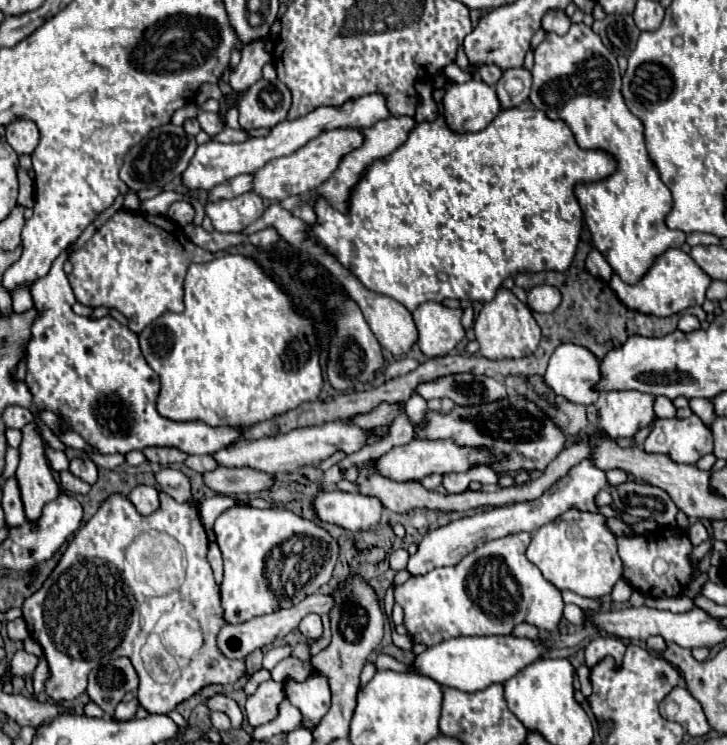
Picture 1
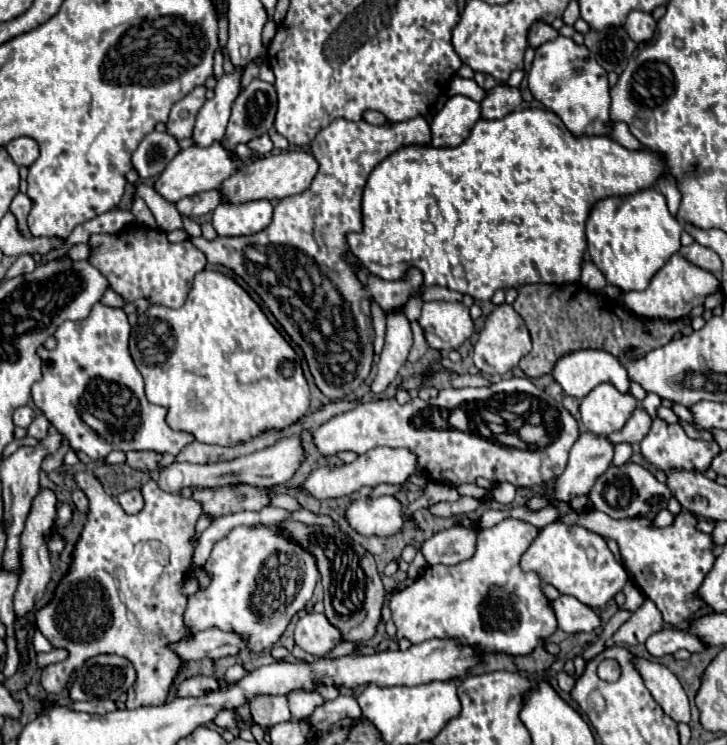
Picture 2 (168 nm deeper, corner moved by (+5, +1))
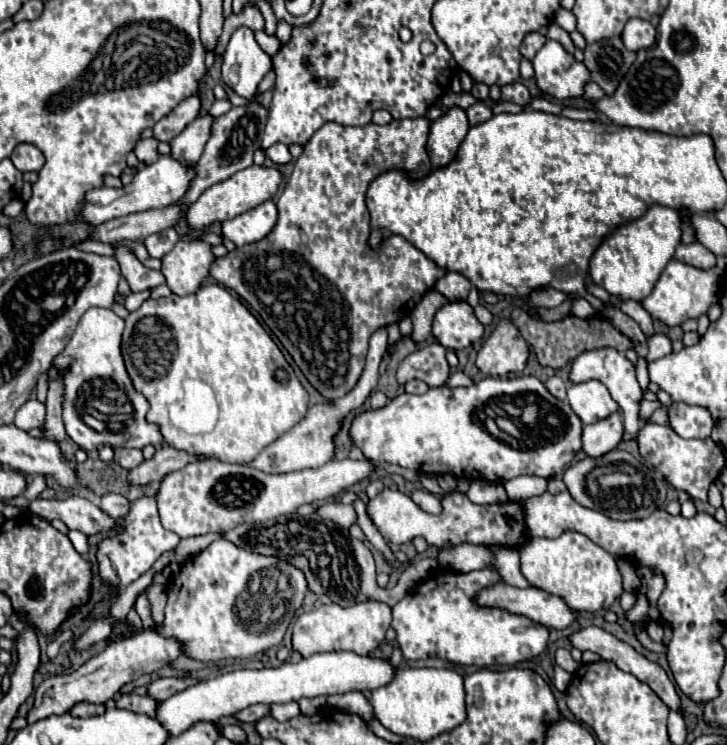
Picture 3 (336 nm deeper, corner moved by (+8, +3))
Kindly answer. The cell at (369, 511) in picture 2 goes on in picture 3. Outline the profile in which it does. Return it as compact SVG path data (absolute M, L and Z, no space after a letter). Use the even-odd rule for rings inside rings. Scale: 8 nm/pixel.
M383 489L377 497L369 499L367 515L371 517L373 525L379 533L395 545L407 543L413 537L421 535L433 547L449 547L459 543L473 543L473 545L503 545L503 547L519 547L525 539L525 525L523 525L523 509L519 503L497 503L497 505L475 505L463 493L447 495L441 499L443 513L431 515L419 509L411 497L403 495L401 491Z

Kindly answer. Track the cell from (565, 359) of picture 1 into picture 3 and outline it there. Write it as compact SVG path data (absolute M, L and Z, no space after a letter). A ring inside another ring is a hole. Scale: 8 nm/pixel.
M593 349L589 353L581 353L581 357L575 357L571 361L569 379L571 379L571 383L585 383L591 379L601 381L609 389L611 397L615 399L615 403L619 405L619 409L623 413L623 427L625 427L623 441L631 441L637 437L637 431L639 431L639 415L637 413L639 413L639 401L643 399L643 393L635 379L635 367L623 353L619 353L617 349Z

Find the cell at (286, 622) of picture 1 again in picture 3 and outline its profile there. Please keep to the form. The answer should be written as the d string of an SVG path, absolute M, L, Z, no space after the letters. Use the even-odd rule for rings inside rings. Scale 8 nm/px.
M155 629L137 633L133 637L117 641L117 643L109 643L101 653L93 655L89 661L85 661L73 673L47 677L35 691L35 705L29 711L27 721L35 723L49 715L63 715L69 711L71 705L79 702L105 703L105 701L113 699L125 683L129 683L145 673L153 673L153 671L169 665L171 661L175 661L181 655L185 655L181 641L177 641L175 637L161 637L161 635L157 635Z

